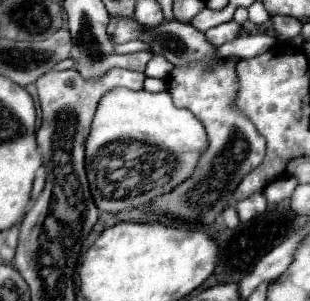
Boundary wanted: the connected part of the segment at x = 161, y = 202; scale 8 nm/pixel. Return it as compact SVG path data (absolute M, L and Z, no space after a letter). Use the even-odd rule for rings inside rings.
M225 58L219 62L211 72L203 66L189 66L189 68L173 68L169 74L169 94L179 108L191 110L205 126L209 148L201 156L195 174L189 182L177 186L177 190L157 198L151 204L153 212L169 212L173 216L195 220L201 224L213 224L213 220L233 202L233 192L241 178L261 164L265 156L265 138L257 132L257 128L237 110L233 110L231 102L237 92L237 76L235 64L239 58Z

